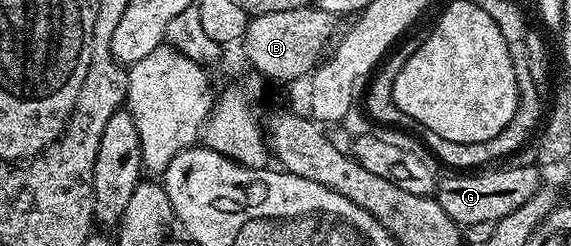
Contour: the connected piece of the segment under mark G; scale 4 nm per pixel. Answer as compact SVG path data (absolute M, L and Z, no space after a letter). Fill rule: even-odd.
M511 165L508 169L487 167L482 171L455 171L438 182L437 200L456 224L466 227L473 223L500 221L505 215L517 211L541 188L539 173L531 165Z

